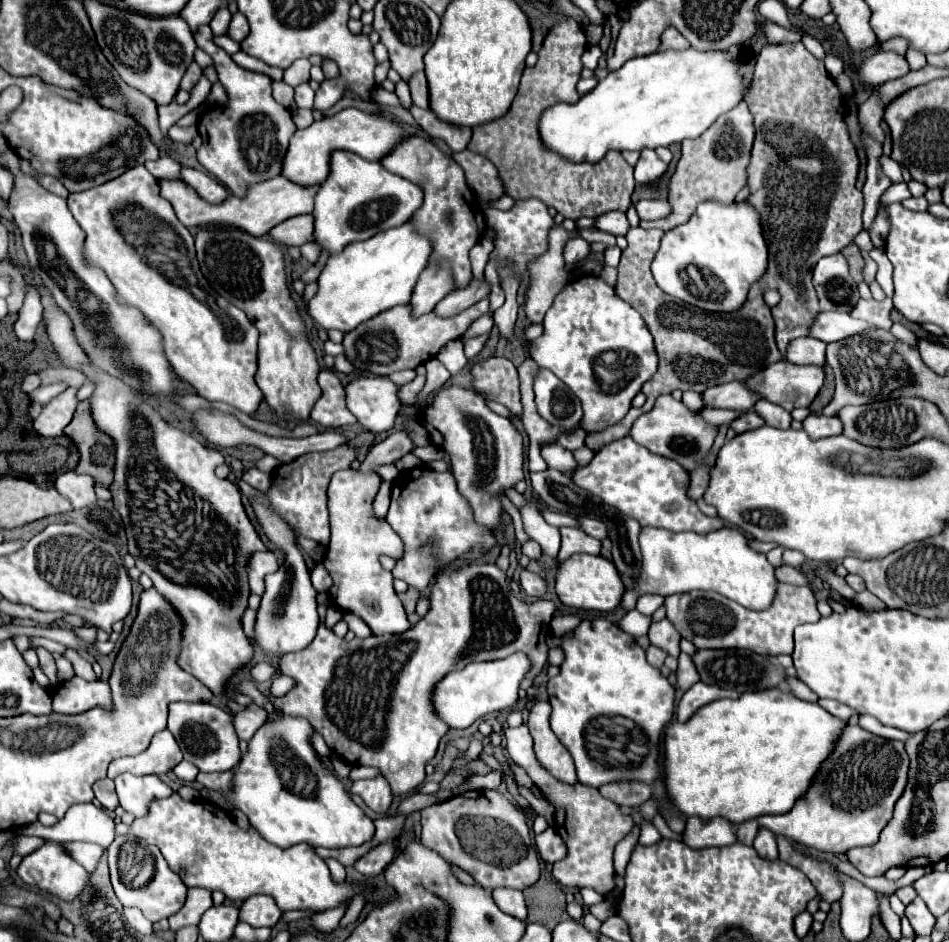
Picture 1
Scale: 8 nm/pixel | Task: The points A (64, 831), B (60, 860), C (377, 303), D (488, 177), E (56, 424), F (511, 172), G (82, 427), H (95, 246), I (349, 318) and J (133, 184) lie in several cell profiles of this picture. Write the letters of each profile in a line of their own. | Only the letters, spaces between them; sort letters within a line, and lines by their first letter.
A
B
C I
D
E
F
G
H J

